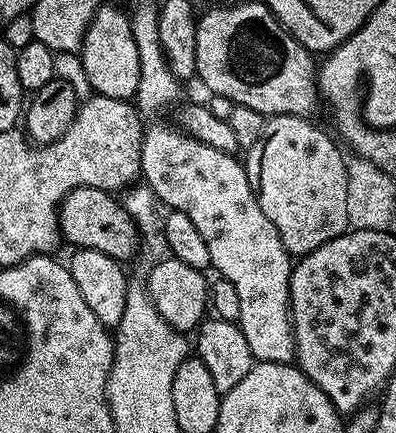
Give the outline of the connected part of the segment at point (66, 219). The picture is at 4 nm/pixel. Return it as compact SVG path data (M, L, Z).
M73 189L61 201L61 208L57 211L57 222L61 228L62 238L66 242L70 241L70 246L103 251L103 255L111 255L115 260L125 263L137 245L139 230L133 222L133 216L125 210L124 204L113 197L116 196L108 189Z

